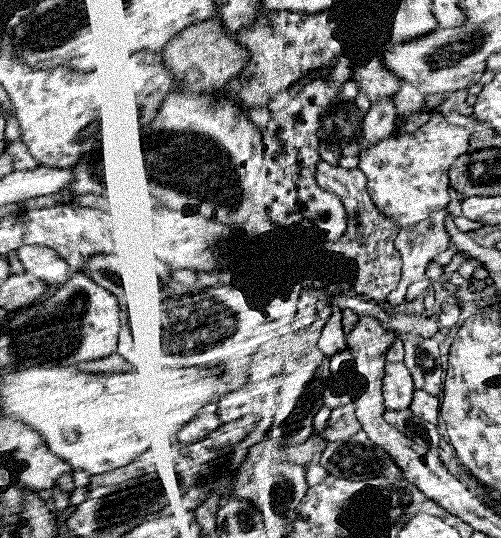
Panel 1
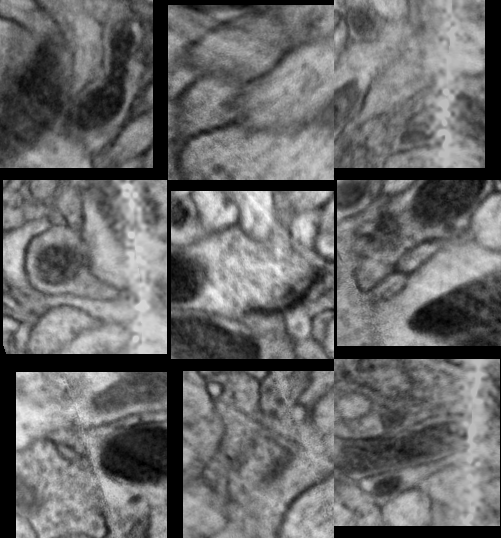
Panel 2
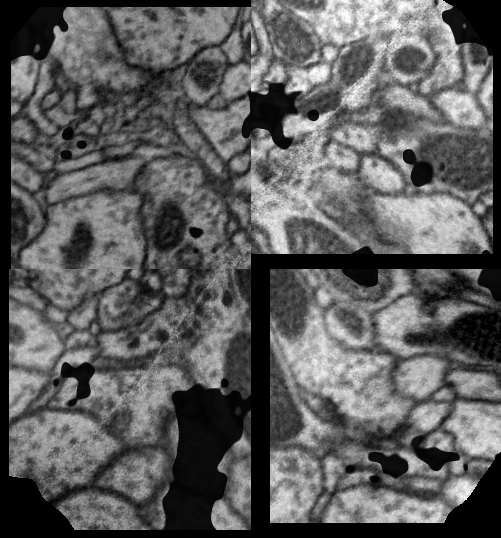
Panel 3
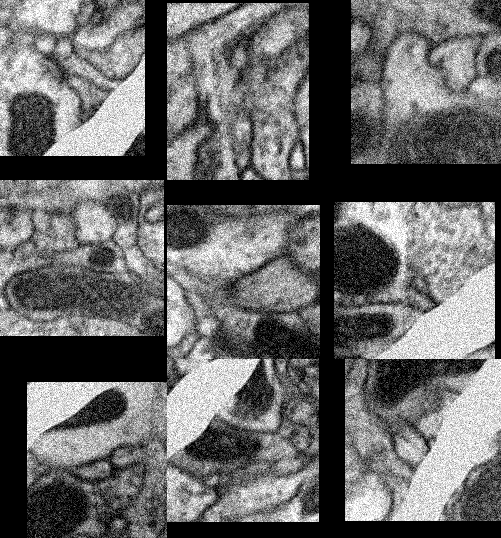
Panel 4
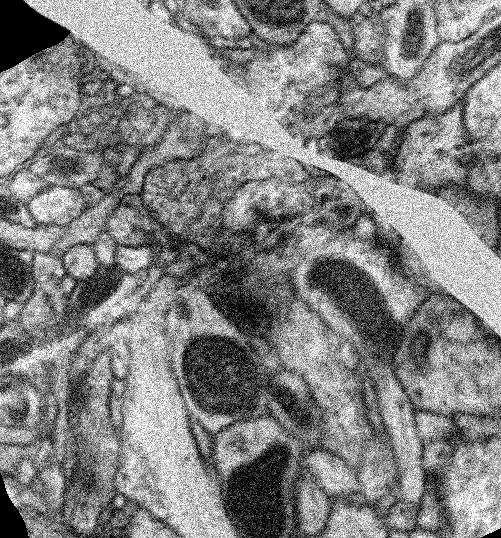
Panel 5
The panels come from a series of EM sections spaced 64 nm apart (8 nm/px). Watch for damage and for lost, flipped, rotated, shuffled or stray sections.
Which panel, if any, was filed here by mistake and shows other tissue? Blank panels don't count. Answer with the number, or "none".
none

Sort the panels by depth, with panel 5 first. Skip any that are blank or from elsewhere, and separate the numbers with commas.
5, 1, 3, 2, 4

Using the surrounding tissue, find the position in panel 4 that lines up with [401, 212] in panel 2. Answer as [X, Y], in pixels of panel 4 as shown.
[91, 518]

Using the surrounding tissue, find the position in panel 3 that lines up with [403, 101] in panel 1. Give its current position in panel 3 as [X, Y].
[63, 307]

